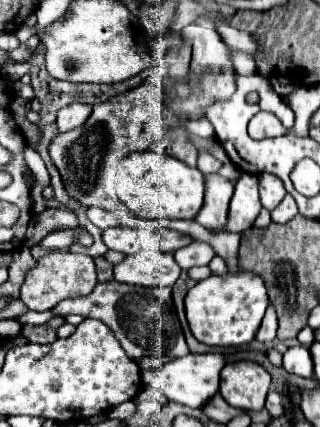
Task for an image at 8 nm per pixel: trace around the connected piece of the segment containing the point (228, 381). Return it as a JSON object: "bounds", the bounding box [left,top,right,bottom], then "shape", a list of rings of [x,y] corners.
{"bounds":[220,361,270,411],"shape":[[[254,361],[228,363],[220,373],[220,395],[238,409],[262,411],[270,389],[270,373]]]}

